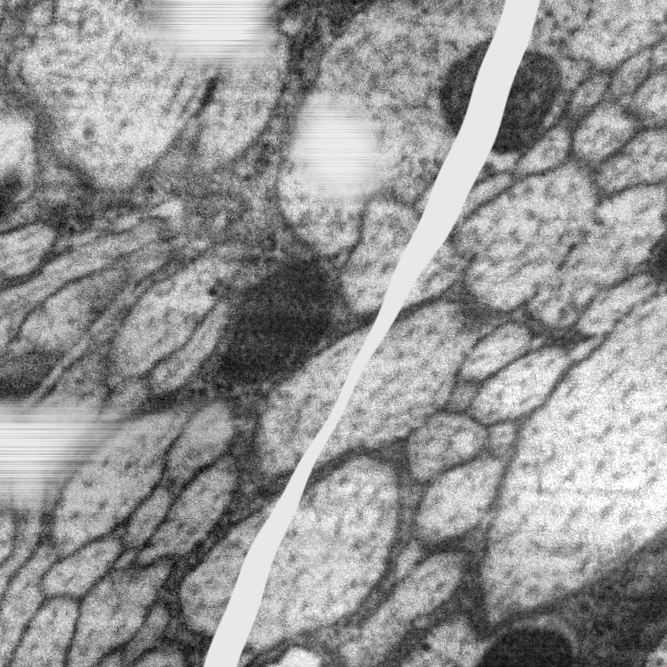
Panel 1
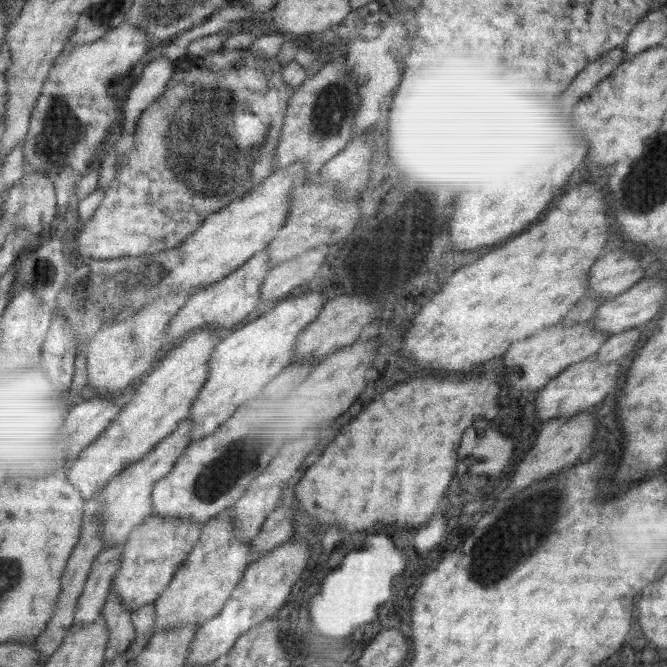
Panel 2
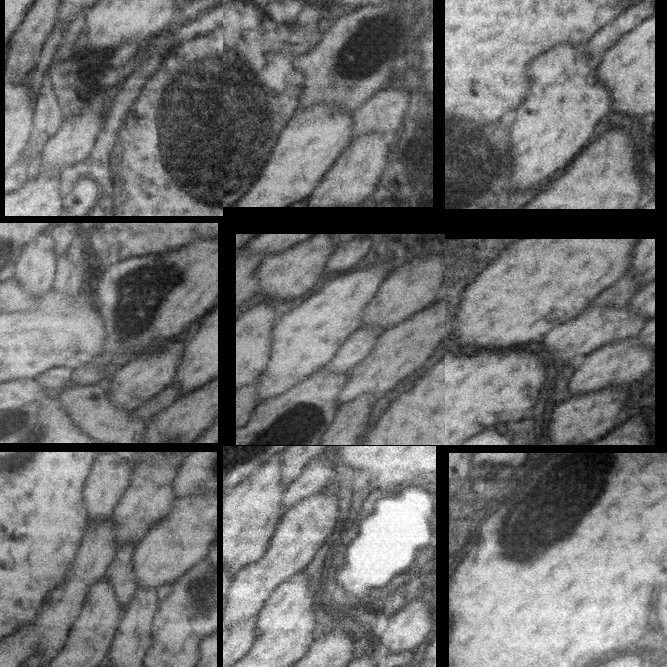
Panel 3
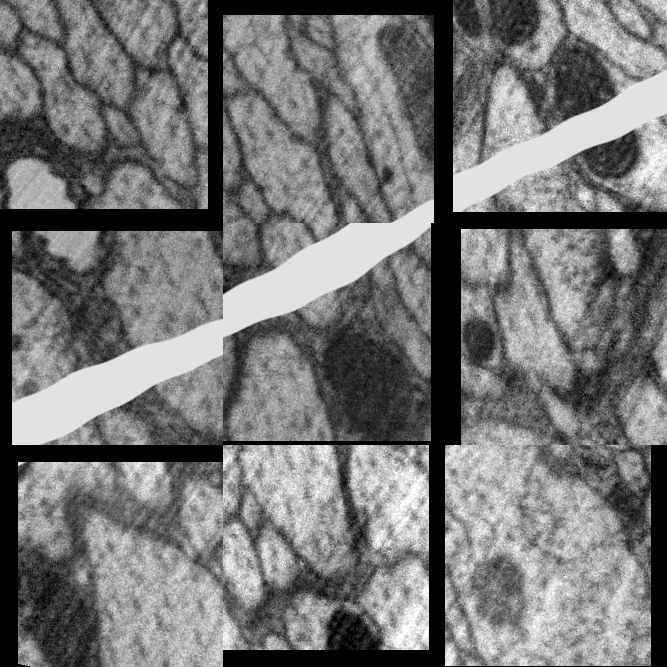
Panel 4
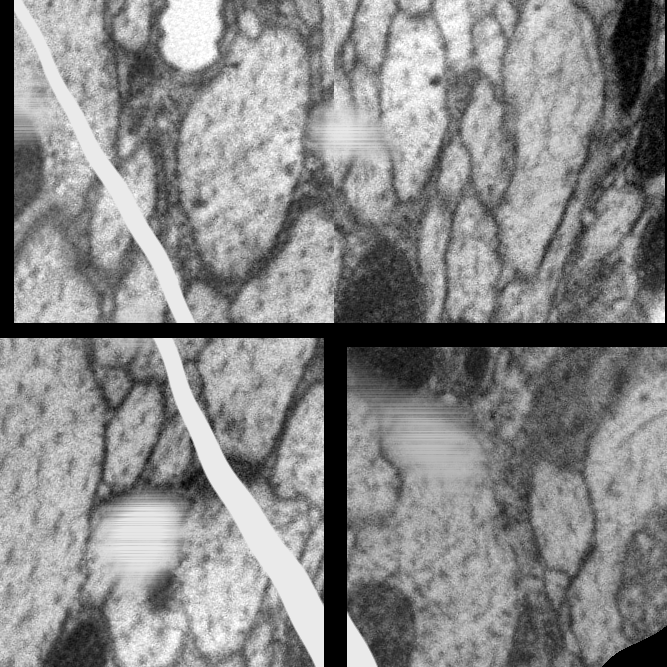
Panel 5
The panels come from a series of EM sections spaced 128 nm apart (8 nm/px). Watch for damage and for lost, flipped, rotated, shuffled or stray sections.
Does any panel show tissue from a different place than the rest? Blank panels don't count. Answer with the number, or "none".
none

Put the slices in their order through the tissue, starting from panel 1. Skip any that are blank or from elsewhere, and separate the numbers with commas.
1, 5, 4, 2, 3

